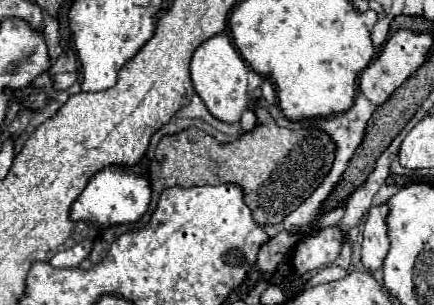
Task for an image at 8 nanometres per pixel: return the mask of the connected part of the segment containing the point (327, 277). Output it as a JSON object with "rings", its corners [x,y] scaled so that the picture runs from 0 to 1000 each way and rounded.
{"rings":[[[749,872],[744,885],[735,885],[726,905],[717,905],[703,925],[703,944],[730,938],[730,931],[749,931],[749,925],[767,925],[767,918],[786,918],[790,905],[800,905],[800,885],[786,872]]]}

